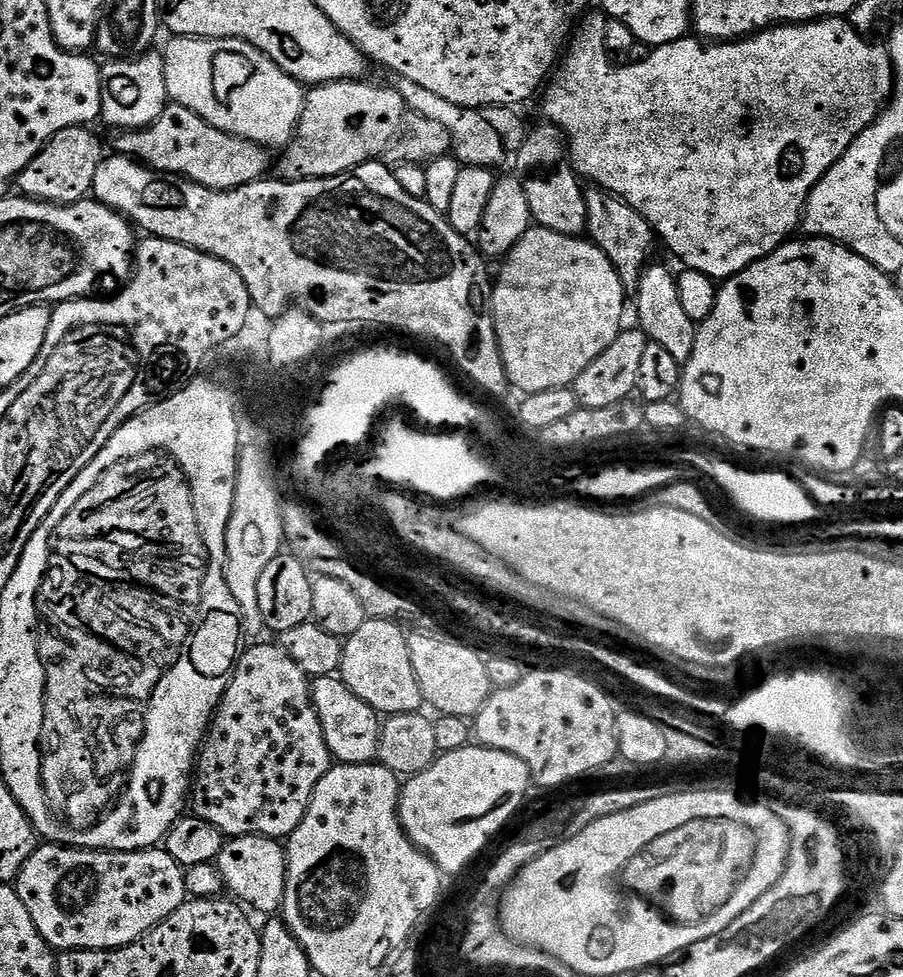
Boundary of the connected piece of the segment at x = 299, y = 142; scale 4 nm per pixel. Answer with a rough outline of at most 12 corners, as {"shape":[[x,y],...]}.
{"shape":[[395,87],[307,89],[285,180],[375,161],[405,127]]}

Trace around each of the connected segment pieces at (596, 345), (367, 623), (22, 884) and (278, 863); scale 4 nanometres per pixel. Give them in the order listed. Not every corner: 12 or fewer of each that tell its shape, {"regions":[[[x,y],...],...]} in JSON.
{"regions":[[[533,226],[494,280],[509,385],[575,385],[626,289],[591,239]],[[365,619],[340,672],[381,713],[425,707],[405,629]],[[41,843],[14,881],[54,950],[125,948],[189,895],[160,846]],[[233,836],[223,887],[253,913],[283,909],[288,854],[268,836]]]}

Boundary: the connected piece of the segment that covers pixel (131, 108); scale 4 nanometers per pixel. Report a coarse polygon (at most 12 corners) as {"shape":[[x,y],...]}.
{"shape":[[149,50],[100,70],[103,123],[149,128],[170,101]]}

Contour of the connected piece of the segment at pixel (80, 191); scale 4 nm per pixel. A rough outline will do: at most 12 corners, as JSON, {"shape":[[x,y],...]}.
{"shape":[[54,134],[20,171],[30,200],[76,204],[92,191],[100,140]]}

